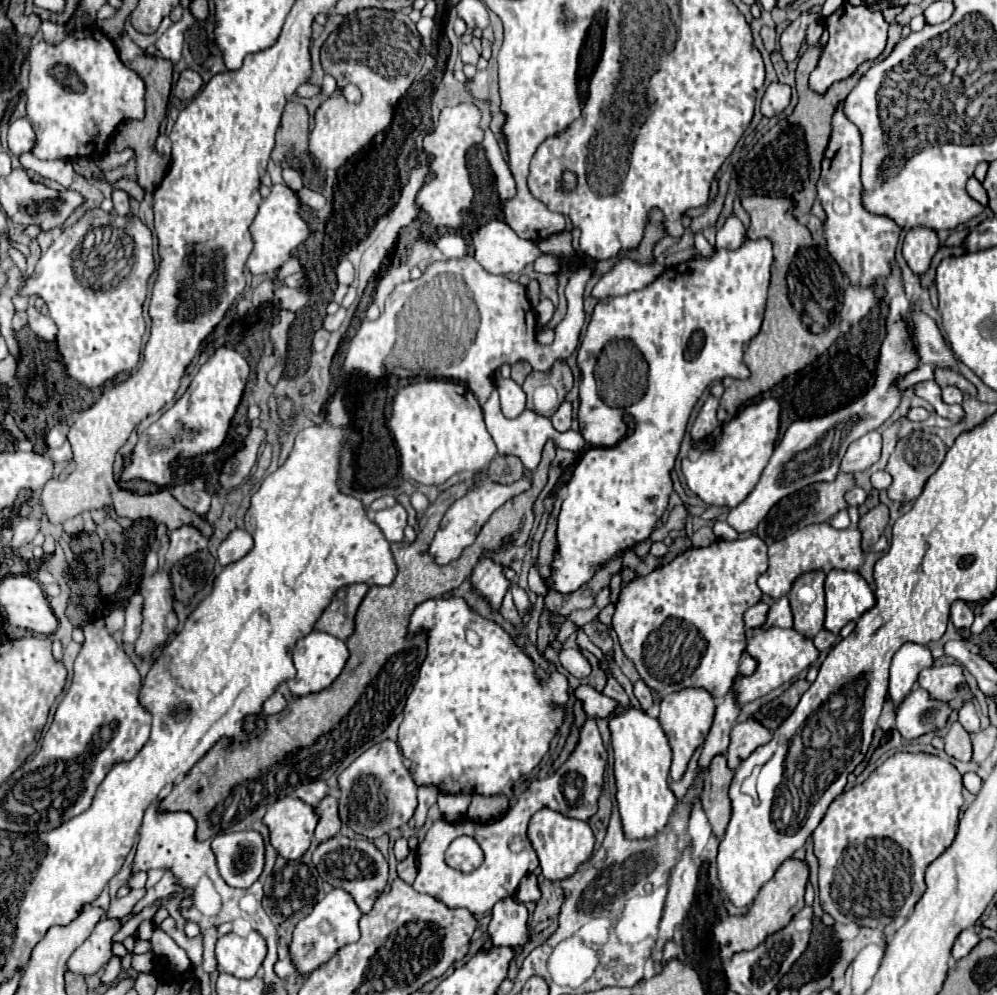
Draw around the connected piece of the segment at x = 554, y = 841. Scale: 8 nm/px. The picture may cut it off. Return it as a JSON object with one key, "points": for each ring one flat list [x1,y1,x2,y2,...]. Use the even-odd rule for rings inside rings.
{"points":[[542,808,530,818,528,838,540,858,540,868,542,868,544,878,548,878,552,882,564,880,566,876,574,874,576,868,582,862,586,862,594,850,594,834,586,822,566,818,560,812,554,812,550,808]]}

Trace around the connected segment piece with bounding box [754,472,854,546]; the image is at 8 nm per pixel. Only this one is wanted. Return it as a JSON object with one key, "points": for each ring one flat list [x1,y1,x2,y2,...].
{"points":[[842,472,832,482,816,482,816,484,810,484,810,486,798,490,796,494,790,494,784,500,780,500,768,512,768,516,758,524,758,528,754,530,754,534,770,546,776,540,782,540,782,538,790,536,794,530,800,530,800,528,806,528,806,526,812,526,812,524,822,524,822,522,830,520,838,510,844,510,846,508,844,492,848,488,852,488,852,486,854,486,852,476,850,474,842,474]]}

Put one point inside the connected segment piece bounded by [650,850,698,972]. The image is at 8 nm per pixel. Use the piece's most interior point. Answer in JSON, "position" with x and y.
{"position":[683,882]}

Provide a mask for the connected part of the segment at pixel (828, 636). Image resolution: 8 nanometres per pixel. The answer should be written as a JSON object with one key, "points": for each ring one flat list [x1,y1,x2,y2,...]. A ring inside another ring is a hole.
{"points":[[822,629,813,639,814,645,819,651,829,650,834,646,837,636,826,629]]}

